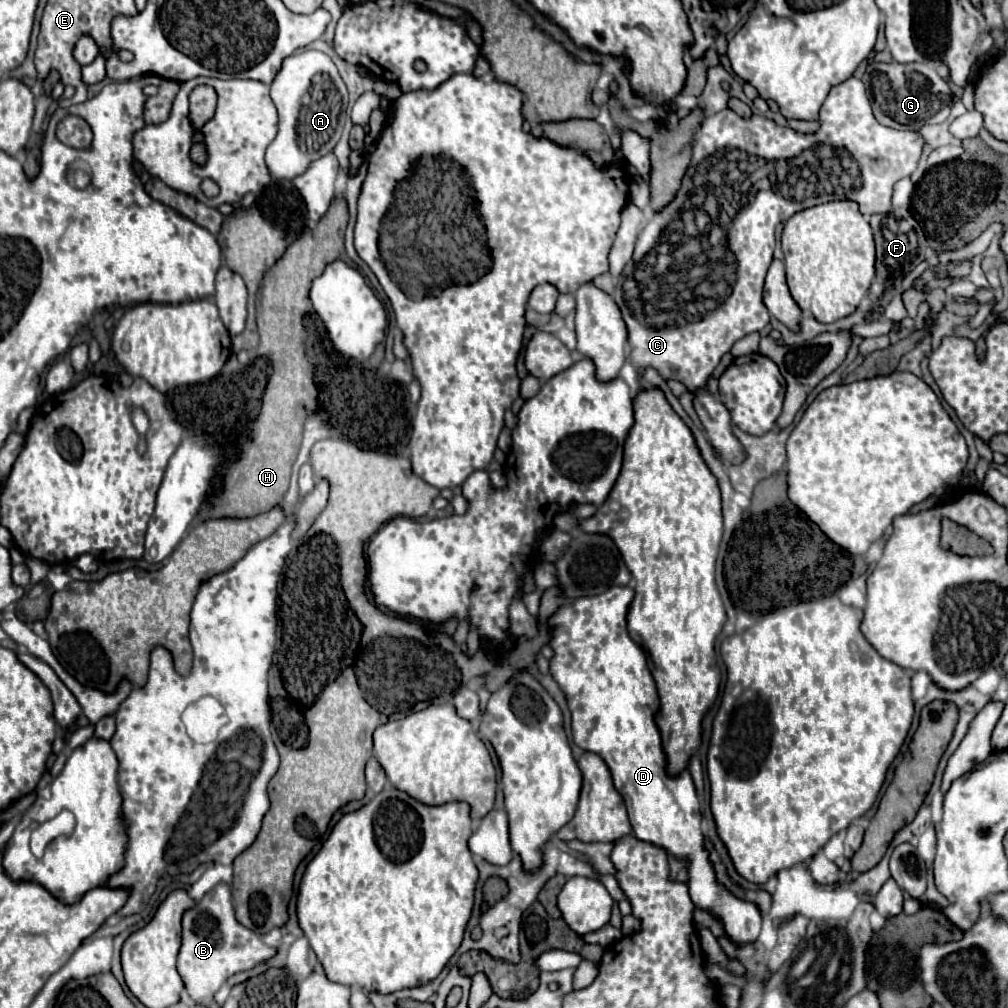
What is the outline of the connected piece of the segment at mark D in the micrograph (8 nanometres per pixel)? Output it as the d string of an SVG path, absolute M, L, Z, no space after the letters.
M612 586L600 596L562 604L546 620L552 632L548 644L554 650L550 674L566 696L572 714L574 744L600 754L608 764L614 786L626 802L636 838L662 846L676 858L690 860L688 888L692 902L718 916L734 942L748 944L760 934L760 910L752 902L732 896L716 882L714 868L704 850L700 800L690 772L676 776L676 780L664 772L664 752L660 752L660 732L656 732L654 722L658 708L656 684L648 672L644 650L632 642L626 630L626 612L632 596L632 586Z

